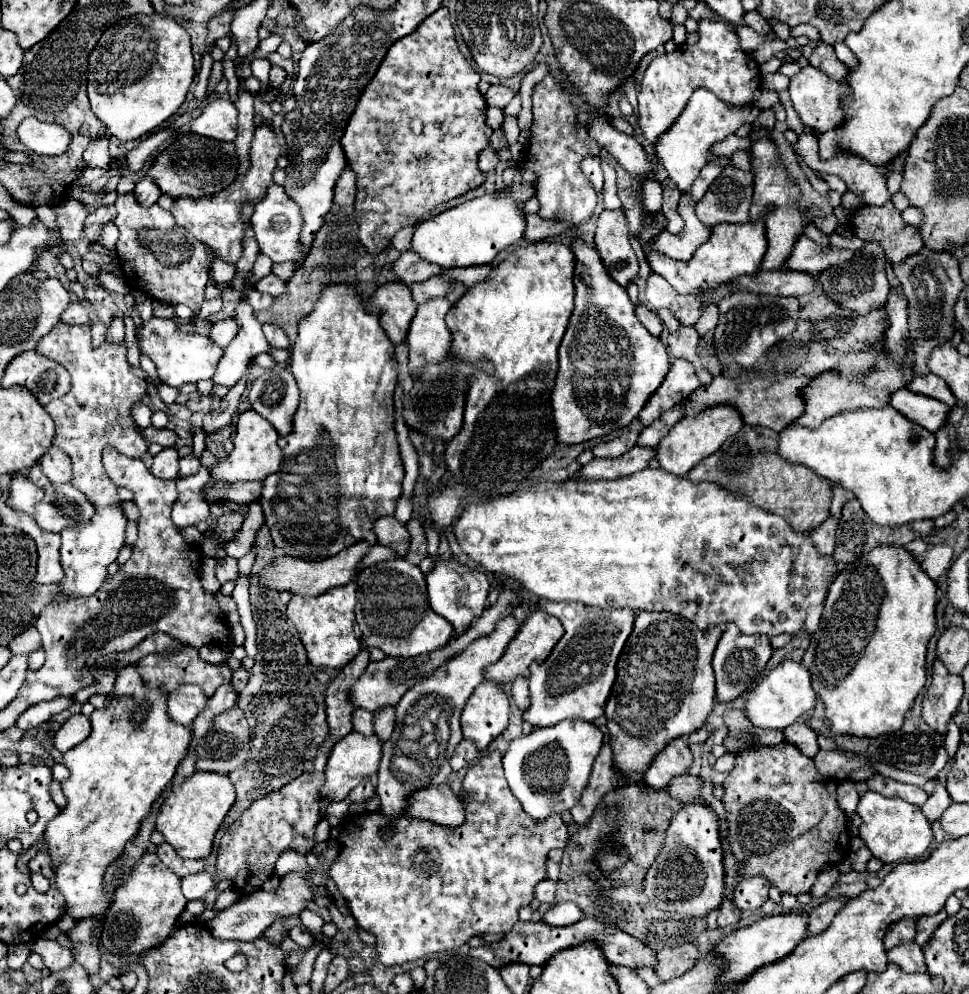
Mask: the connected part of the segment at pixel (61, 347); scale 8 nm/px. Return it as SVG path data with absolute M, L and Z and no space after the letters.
M58 324L36 344L36 352L62 364L72 376L72 390L60 400L52 400L44 406L56 424L54 444L62 448L72 464L74 476L72 486L92 500L96 512L88 524L64 528L62 536L62 568L66 578L60 582L60 590L76 596L90 596L100 588L108 576L108 566L118 558L120 548L126 542L128 518L120 508L118 488L112 484L110 476L104 472L102 448L116 446L126 456L144 456L148 452L148 442L144 440L140 428L132 418L132 408L140 402L146 392L146 380L138 378L126 360L126 342L102 342L98 348L92 346L90 326L68 326Z

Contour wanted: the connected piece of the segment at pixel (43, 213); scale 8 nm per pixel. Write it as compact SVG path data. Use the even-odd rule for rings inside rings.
M40 205L34 207L35 212L37 213L37 216L39 220L50 230L55 230L58 228L57 222L56 222L56 216L54 214L54 211L51 207L48 205Z

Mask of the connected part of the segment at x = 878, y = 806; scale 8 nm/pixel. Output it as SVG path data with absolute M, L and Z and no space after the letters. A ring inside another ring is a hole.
M868 790L866 794L860 796L856 814L862 818L858 836L870 848L872 856L876 856L886 864L892 864L898 860L914 860L920 854L924 854L934 840L928 818L922 814L920 808L916 808L914 804L908 804L906 800L886 798L886 796L880 796L878 792Z

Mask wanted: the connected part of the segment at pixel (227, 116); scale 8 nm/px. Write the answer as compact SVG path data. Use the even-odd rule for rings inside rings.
M218 98L208 102L202 114L192 120L192 132L206 138L232 142L236 140L236 124L238 124L236 118L238 118L236 106L230 100Z

